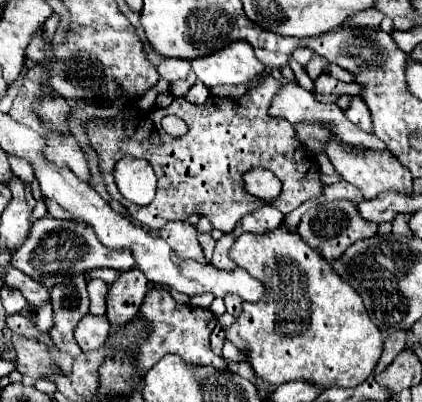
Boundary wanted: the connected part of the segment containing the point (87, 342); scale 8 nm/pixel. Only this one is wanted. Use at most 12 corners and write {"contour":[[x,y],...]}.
{"contour":[[86,315],[76,325],[82,351],[102,347],[110,333],[106,317]]}

